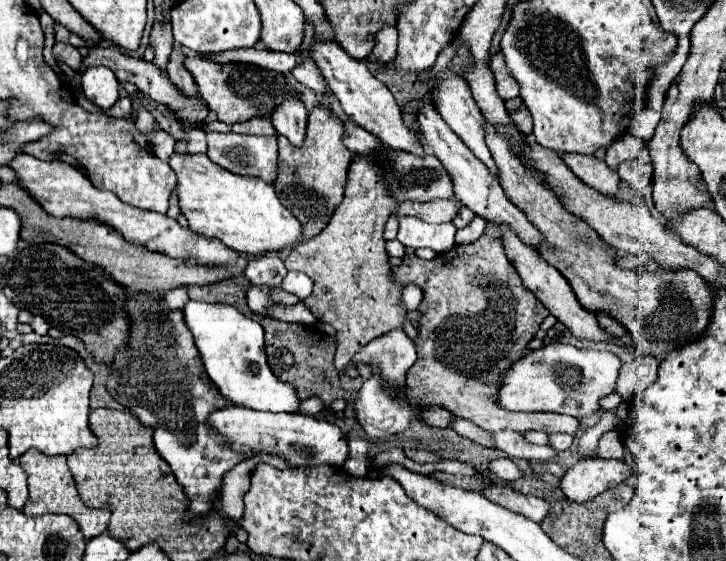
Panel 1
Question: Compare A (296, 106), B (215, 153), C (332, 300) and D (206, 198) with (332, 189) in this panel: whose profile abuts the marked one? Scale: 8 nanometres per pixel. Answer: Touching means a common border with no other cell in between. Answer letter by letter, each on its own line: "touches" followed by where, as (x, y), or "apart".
A: touches (303, 139)
B: touches (276, 159)
C: touches (336, 206)
D: touches (289, 210)

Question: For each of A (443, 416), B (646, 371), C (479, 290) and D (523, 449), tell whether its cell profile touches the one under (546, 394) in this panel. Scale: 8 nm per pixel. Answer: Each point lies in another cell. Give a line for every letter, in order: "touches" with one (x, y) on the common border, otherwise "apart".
A: apart
B: touches (617, 377)
C: touches (524, 411)
D: apart

